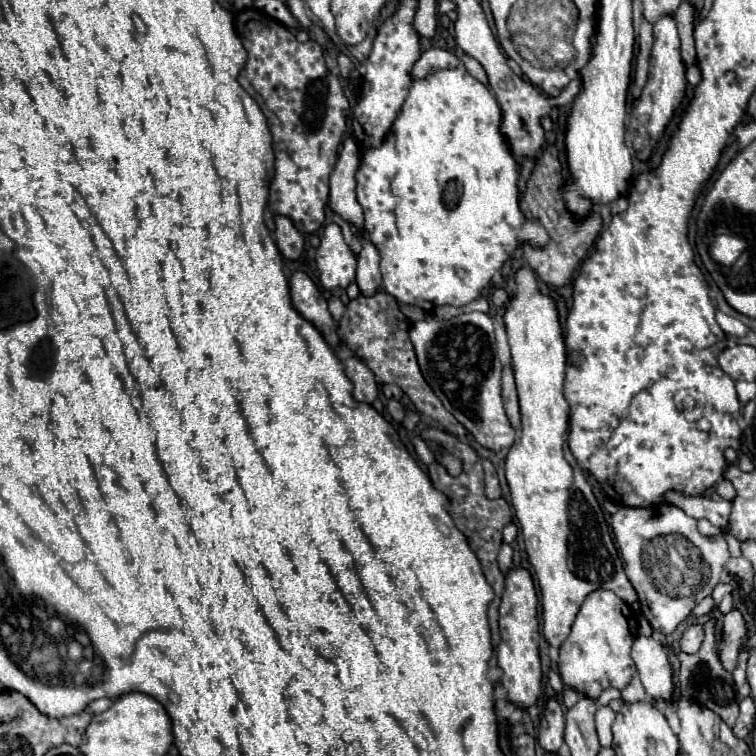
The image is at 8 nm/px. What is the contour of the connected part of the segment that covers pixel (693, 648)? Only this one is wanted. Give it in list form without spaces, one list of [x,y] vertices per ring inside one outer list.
[[[690,624],[686,628],[686,632],[682,634],[682,640],[680,640],[680,648],[688,654],[694,654],[698,652],[700,644],[704,640],[704,626],[702,624]]]

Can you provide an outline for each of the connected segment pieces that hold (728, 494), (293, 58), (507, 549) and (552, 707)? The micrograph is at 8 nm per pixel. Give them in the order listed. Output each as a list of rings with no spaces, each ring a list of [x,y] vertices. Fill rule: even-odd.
[[[722,480],[722,482],[718,482],[716,492],[718,492],[724,500],[734,500],[734,496],[736,496],[736,488],[732,486],[730,480]]]
[[[270,16],[248,20],[238,34],[248,52],[248,62],[238,76],[238,82],[258,102],[260,110],[268,118],[268,128],[274,138],[272,146],[276,154],[276,174],[270,184],[270,192],[276,196],[276,202],[270,202],[270,208],[276,214],[290,216],[300,232],[316,232],[326,220],[330,174],[334,168],[328,156],[320,152],[320,144],[328,134],[328,130],[334,130],[334,136],[344,136],[346,114],[350,108],[348,100],[344,96],[340,80],[326,68],[324,52],[318,42],[306,42],[306,44],[298,42],[284,24],[272,20]]]
[[[502,544],[500,554],[498,554],[498,562],[500,562],[502,572],[506,572],[512,566],[512,546],[510,544]]]
[[[550,698],[540,720],[538,744],[548,752],[558,752],[564,742],[564,712],[556,698]]]

